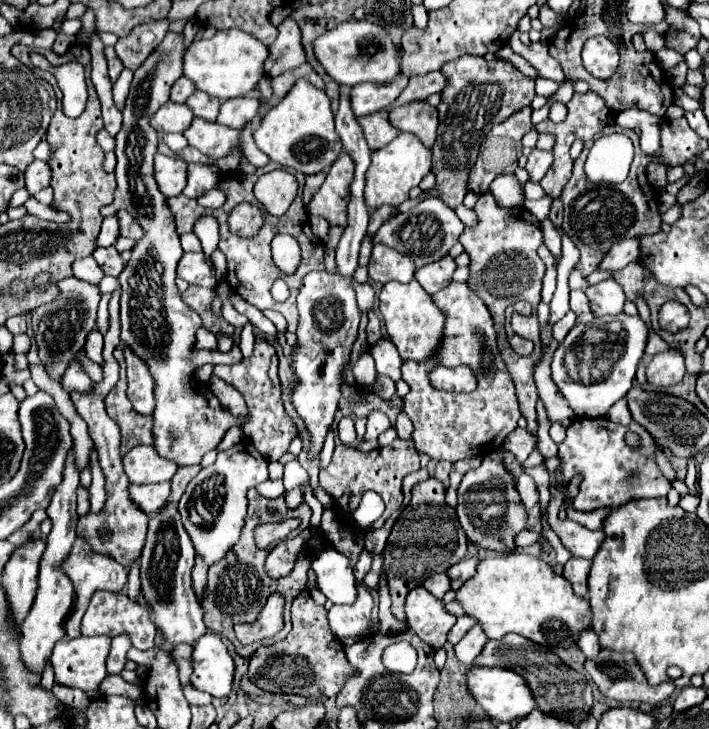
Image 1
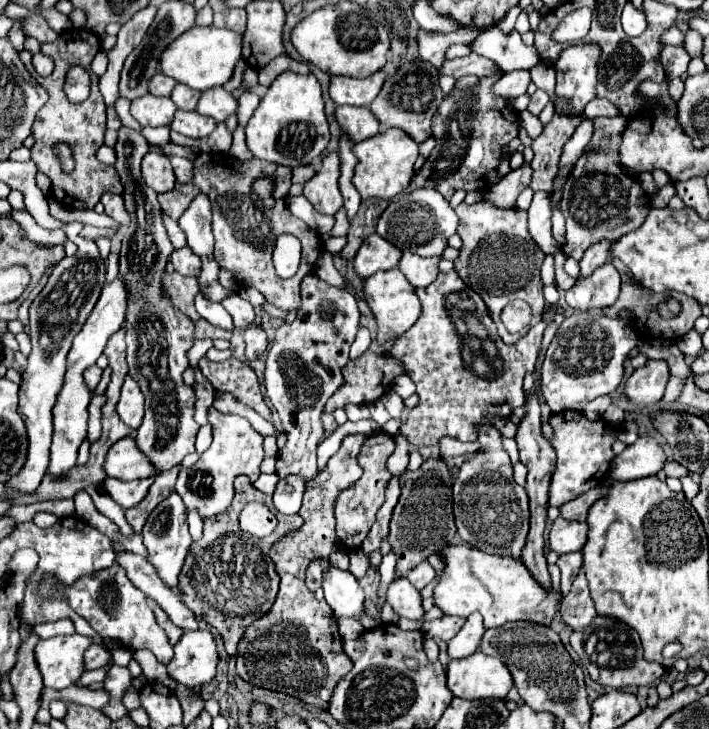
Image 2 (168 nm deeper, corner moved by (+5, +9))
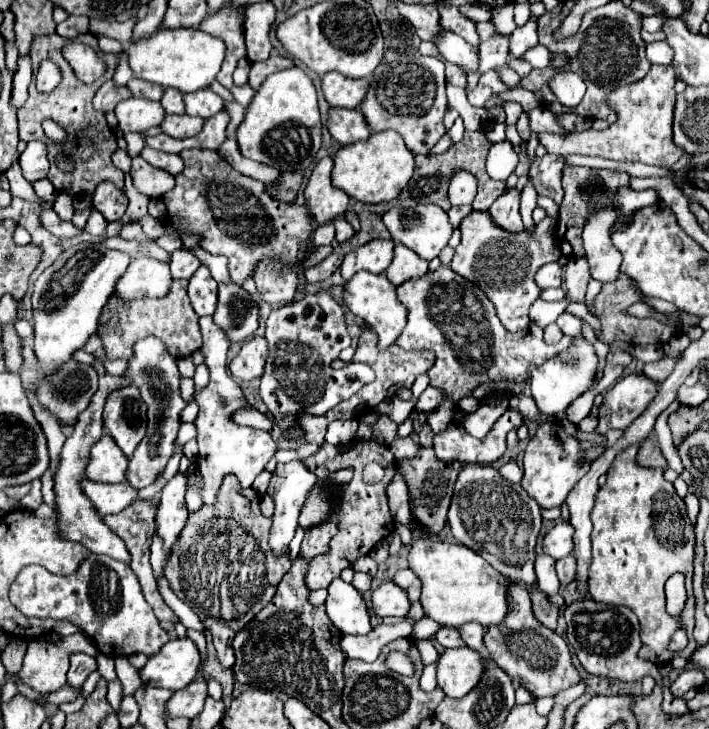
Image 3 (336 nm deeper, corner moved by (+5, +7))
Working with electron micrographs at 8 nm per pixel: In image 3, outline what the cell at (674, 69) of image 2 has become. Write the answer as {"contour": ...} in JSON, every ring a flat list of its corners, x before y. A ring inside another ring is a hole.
{"contour":[[651,42,647,44,647,60,651,64,671,64,671,46,667,42]]}

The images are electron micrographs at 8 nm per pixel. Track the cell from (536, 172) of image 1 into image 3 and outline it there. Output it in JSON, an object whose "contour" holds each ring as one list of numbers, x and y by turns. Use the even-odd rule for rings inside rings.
{"contour":[[515,188,501,194,487,212,499,228,507,232,523,232,523,222,519,216,519,192]]}

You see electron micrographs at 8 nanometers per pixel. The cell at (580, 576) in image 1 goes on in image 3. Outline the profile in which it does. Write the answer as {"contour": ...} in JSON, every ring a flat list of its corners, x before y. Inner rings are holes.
{"contour":[[573,554,557,560,555,568,557,568,557,576,559,576,561,584,569,584,569,582,575,580,575,570,577,568,575,568,575,556]]}

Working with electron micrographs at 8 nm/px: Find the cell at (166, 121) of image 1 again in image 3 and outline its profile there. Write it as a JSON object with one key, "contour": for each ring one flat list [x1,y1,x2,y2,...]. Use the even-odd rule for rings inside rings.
{"contour":[[127,98,115,106,121,132,145,132,151,126,159,126,165,112,159,102,145,98]]}

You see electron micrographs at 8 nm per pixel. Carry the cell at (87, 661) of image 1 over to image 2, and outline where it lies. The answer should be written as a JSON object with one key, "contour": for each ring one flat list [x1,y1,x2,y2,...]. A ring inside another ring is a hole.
{"contour":[[81,634,39,640,35,646,35,658,43,674,43,684,55,690,73,686,85,672,83,654,91,644,93,640]]}

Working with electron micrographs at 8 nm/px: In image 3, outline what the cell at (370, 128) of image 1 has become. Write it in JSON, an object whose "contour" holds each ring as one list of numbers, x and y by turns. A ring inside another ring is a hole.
{"contour":[[331,108,329,120,327,120,329,134,339,144,351,144,357,140,367,140,371,136,371,130,365,122,365,116,359,108,345,110,345,108]]}

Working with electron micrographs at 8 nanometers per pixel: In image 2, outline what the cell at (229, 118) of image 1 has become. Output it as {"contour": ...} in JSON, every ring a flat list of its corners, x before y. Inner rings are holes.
{"contour":[[211,88,203,92,197,104,197,112,203,116,211,116,217,122,225,122,237,110,237,106,239,102,225,88]]}

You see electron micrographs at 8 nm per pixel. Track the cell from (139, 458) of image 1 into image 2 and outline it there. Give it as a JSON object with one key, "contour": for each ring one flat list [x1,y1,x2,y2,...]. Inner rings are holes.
{"contour":[[121,438,115,446,111,446,105,462,105,472,111,478,119,480,137,480,155,476,157,470,151,466,151,460,135,446,135,438]]}

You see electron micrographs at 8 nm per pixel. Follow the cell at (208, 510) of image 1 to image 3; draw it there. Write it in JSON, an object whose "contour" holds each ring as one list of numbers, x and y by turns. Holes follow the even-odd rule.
{"contour":[[203,316,199,318,199,326,201,326,201,334,203,334,203,346,201,346,201,354,203,354,203,362,209,368,209,384,195,396,195,402,199,406,199,414,193,420,195,428,197,428,197,444,199,444,199,460,197,460,197,468,203,476,203,502,205,504,213,504,215,502,215,494,219,490,219,484,223,480,223,476,234,474,242,488,249,488,255,480,255,476,259,472,265,470,267,462,273,458,277,444,273,442,273,438,257,428,251,426,237,426,229,420,229,414,233,410,245,408,245,398,243,398,243,390,239,388,239,384,227,374,227,350,229,350,229,340,227,336,213,324,211,316]]}

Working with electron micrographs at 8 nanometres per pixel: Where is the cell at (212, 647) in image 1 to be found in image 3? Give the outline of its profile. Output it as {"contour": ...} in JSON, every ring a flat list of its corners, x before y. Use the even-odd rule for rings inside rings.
{"contour":[[171,638,155,656,149,656,139,676,145,684,181,690,197,676,201,656,195,644,185,638]]}

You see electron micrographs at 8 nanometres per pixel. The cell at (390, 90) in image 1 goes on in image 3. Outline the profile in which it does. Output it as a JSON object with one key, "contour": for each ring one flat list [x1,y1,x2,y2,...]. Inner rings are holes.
{"contour":[[327,72,321,80,323,96,329,102,329,106,343,106,343,108,357,108,369,88,367,78,347,78,339,72]]}

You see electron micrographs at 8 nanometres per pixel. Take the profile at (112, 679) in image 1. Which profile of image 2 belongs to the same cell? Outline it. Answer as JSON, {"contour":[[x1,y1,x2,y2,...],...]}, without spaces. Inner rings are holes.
{"contour":[[109,664,103,666,103,668,97,668,97,670,87,670,83,674,83,678,79,678,77,686,89,686,93,682,103,682,107,678,107,672,109,672]]}

